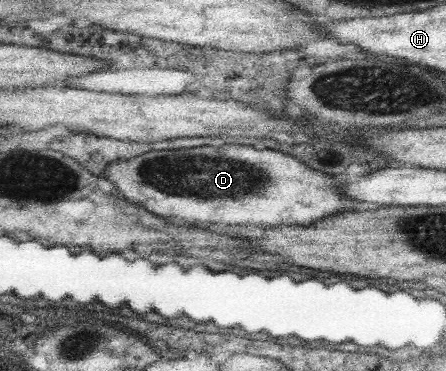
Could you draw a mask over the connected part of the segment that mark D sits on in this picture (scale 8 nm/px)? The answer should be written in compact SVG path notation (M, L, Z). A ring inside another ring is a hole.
M201 143L199 147L153 150L144 153L143 155L132 157L131 159L117 160L106 169L104 181L106 186L112 190L113 193L122 196L127 201L138 203L139 205L145 207L145 209L153 211L154 213L164 217L173 215L176 218L181 219L186 224L237 224L242 226L253 224L262 228L275 227L279 224L306 226L309 225L309 223L313 223L313 221L317 221L317 219L321 219L321 217L325 217L325 215L335 215L335 213L341 213L345 211L345 209L355 210L357 208L363 208L363 206L357 203L357 201L354 201L354 199L349 199L348 197L339 195L340 183L335 182L335 180L325 179L323 175L327 174L325 174L325 172L308 168L307 165L303 164L303 162L279 150L269 148L254 149L252 146L240 144L224 144L219 147L205 147L205 145Z

